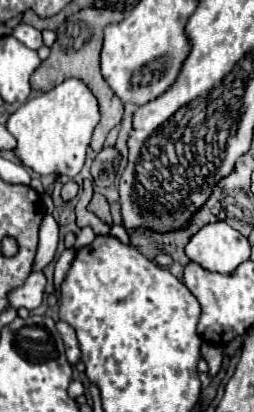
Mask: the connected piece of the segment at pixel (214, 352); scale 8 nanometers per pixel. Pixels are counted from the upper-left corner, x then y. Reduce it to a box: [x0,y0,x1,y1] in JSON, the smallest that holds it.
[201,343,223,377]

